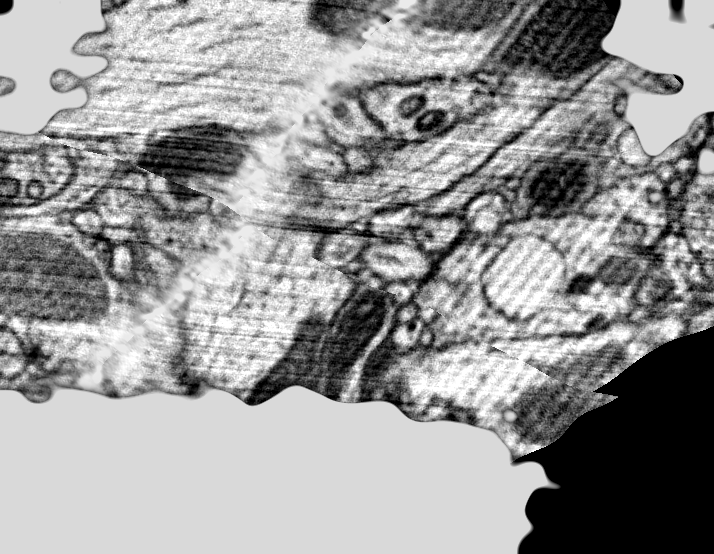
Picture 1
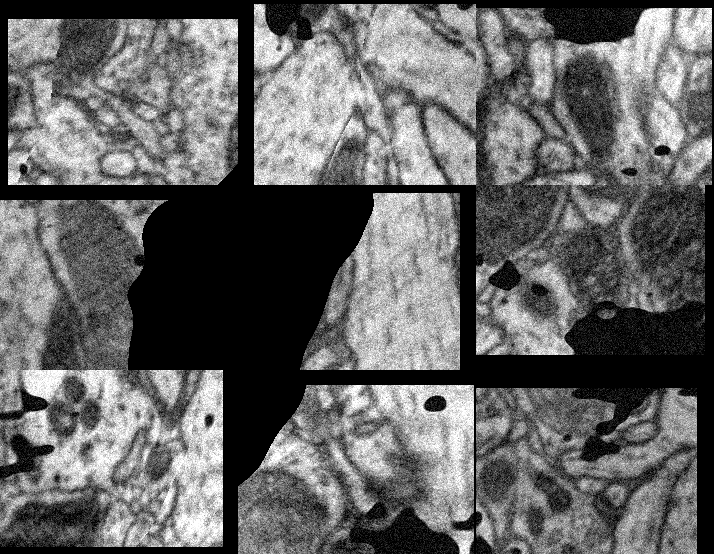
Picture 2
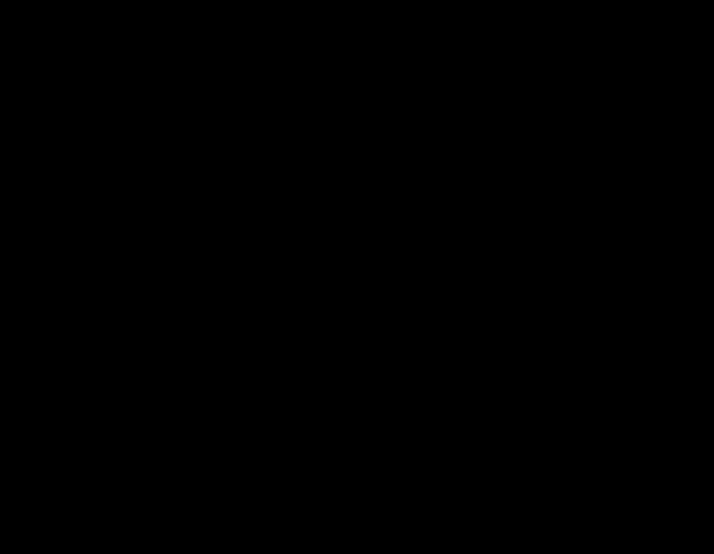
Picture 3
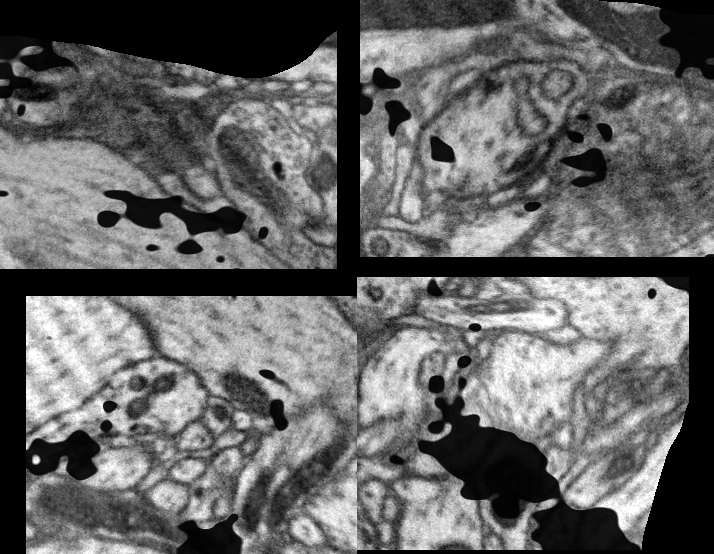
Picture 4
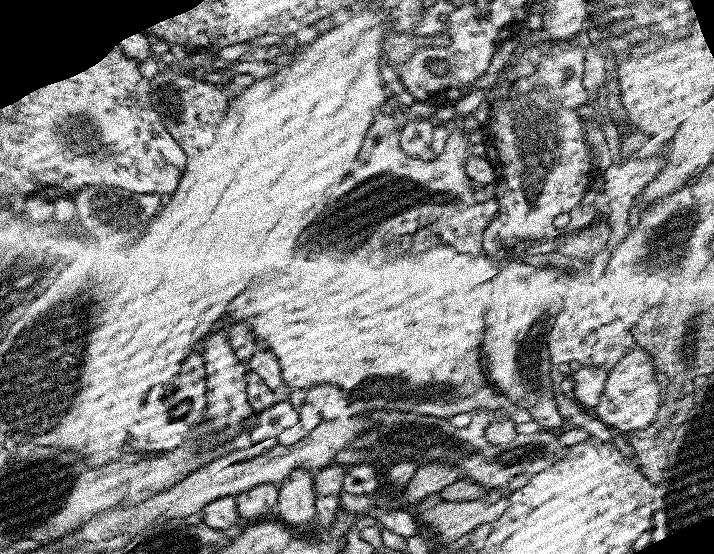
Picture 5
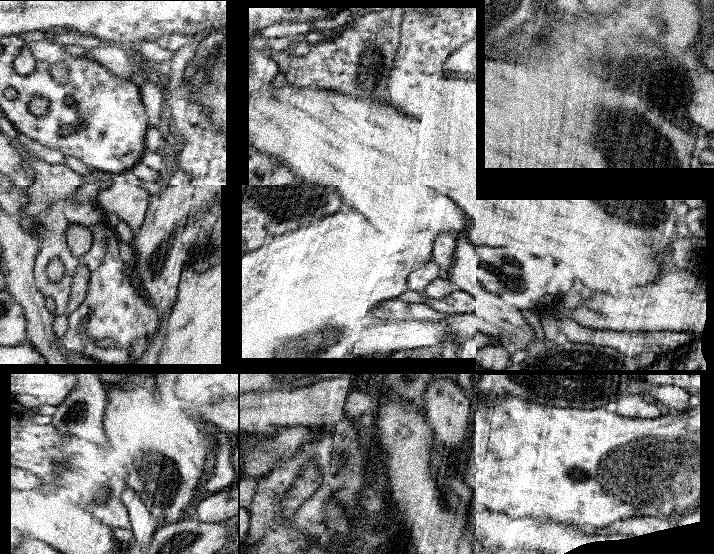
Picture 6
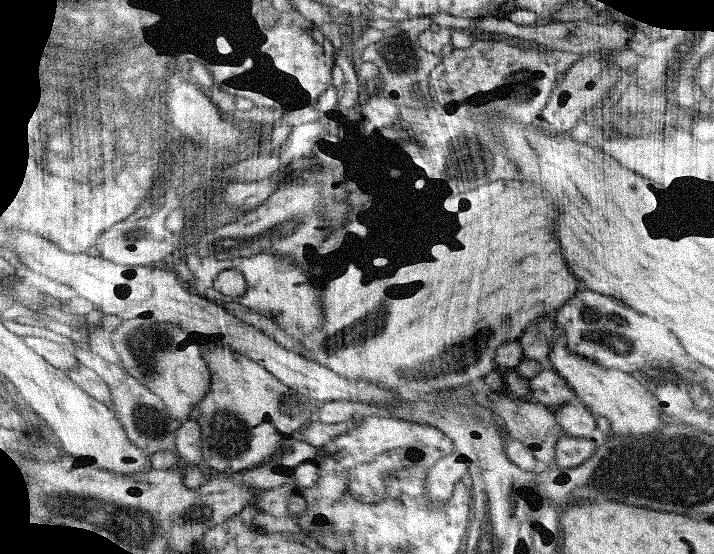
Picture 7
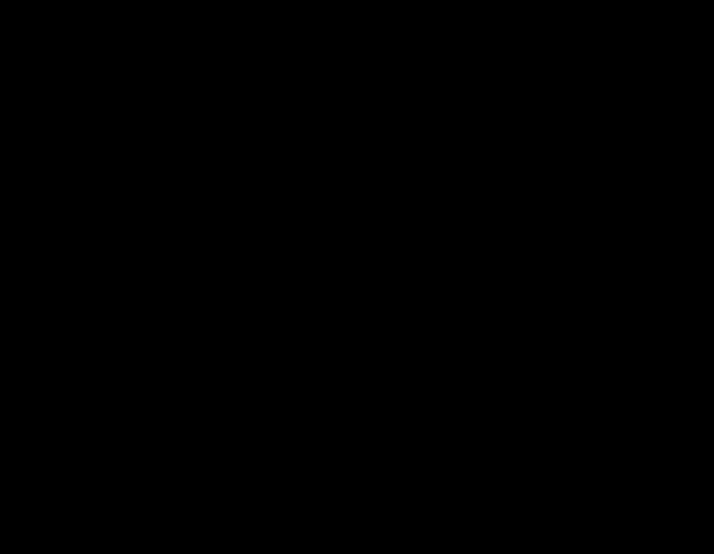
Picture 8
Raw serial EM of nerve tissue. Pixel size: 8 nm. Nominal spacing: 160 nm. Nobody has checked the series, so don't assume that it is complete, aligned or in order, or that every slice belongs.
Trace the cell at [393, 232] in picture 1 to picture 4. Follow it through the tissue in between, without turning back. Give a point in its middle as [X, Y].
[192, 437]

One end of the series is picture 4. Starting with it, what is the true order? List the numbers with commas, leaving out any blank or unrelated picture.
4, 7, 6, 5, 1, 2

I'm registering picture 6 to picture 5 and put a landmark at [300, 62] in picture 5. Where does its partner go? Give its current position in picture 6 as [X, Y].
[214, 52]

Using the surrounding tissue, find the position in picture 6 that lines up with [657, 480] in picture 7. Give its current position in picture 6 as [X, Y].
[564, 388]

